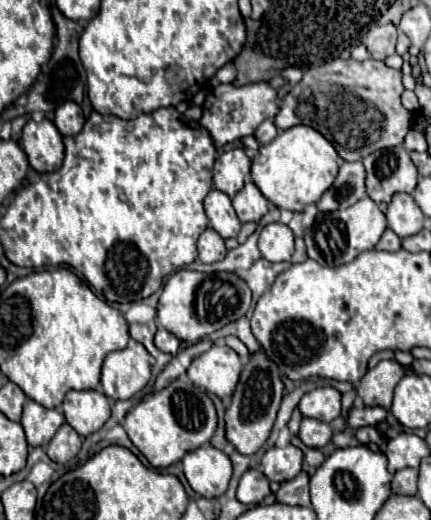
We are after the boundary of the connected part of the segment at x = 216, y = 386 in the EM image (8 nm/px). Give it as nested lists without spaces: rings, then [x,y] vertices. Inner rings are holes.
[[[213,346],[191,362],[187,376],[193,384],[203,386],[219,398],[227,400],[237,386],[241,368],[243,364],[235,350],[231,350],[229,346]]]

